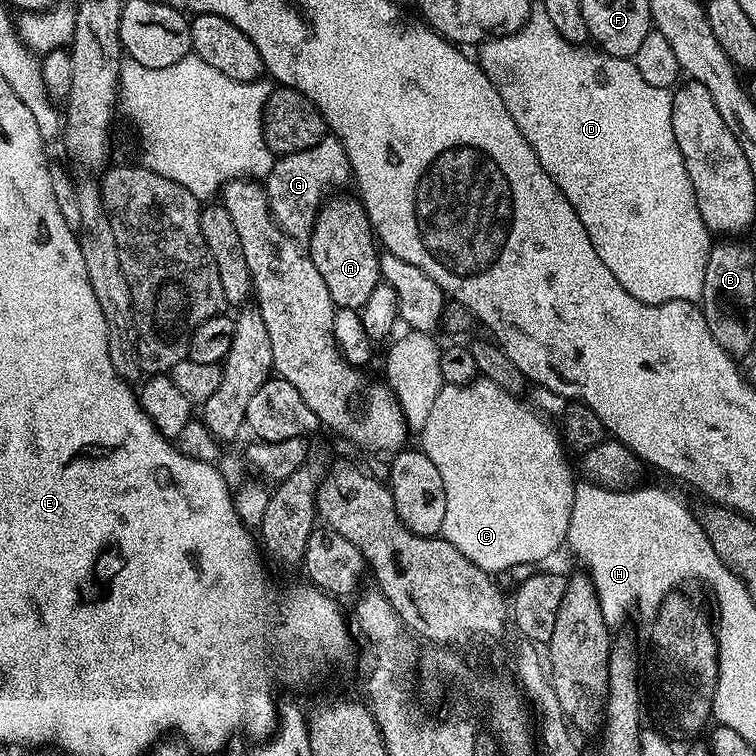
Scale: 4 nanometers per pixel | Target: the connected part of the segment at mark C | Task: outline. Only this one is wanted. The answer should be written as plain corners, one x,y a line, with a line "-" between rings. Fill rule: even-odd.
477,378
471,384
447,384
443,385
439,391
438,398
435,399
434,406
431,407
430,414
427,415
426,424
418,432
420,437
419,447
428,455
432,468
436,476
440,479
440,488
444,491
444,505
442,511
442,526
440,532
450,546
455,546
461,554
466,554
474,566
478,566
484,572
497,574
504,572
507,568
516,568
519,564
536,564
539,560
544,560
547,556
555,554
559,548
565,547
568,538
568,527
570,526
570,510
574,506
574,490
577,481
572,480
572,468
568,465
568,460
564,457
566,453
565,445
561,437
531,408
528,404
520,401
521,397
514,392
508,392
504,387
498,386
490,380

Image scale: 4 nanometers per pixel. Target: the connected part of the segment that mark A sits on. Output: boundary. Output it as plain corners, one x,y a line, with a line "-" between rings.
344,194
333,195
320,205
320,213
316,215
312,233
306,241
306,251
318,274
322,274
322,282
326,282
326,290
330,290
330,298
337,309
360,310
376,284
381,283
381,253
364,205
355,195
340,195

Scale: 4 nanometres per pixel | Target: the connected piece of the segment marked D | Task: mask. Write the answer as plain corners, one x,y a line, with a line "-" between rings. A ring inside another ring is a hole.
536,10
524,21
517,32
496,34
479,45
478,63
484,73
496,84
498,94
502,94
502,102
506,110
510,110
510,118
522,130
522,138
530,142
538,162
542,162
542,170
550,174
550,178
562,190
562,194
570,202
570,206
578,214
594,250
598,250
598,258
606,262
606,270
618,278
618,282
634,298
644,304
665,304
671,300
699,301
702,294
702,282
706,278
706,258
710,247
710,233
702,222
702,214
698,210
698,202
694,198
694,186
690,182
690,174
686,174
686,166
682,154
678,150
678,142
674,138
672,125
672,92
669,89
658,89
650,86
638,72
638,66
623,56
611,56
601,52
595,46
581,46
566,42
558,30
554,30
554,22
546,18
543,10

